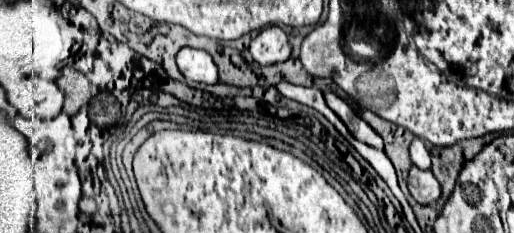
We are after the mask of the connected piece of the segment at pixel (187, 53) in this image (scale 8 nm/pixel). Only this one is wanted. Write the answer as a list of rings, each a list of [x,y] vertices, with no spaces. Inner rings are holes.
[[[184,46],[176,54],[176,64],[188,80],[204,82],[204,84],[216,84],[218,82],[216,64],[206,50],[196,50],[196,48]]]

